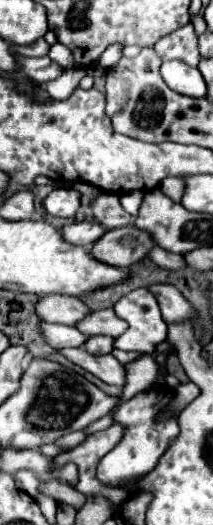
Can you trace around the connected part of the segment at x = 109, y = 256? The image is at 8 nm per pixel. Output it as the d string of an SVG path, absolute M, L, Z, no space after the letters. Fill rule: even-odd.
M133 226L125 228L115 228L105 232L91 248L91 256L103 264L115 266L115 268L125 268L135 262L139 262L151 248L153 240L147 232L137 230Z

